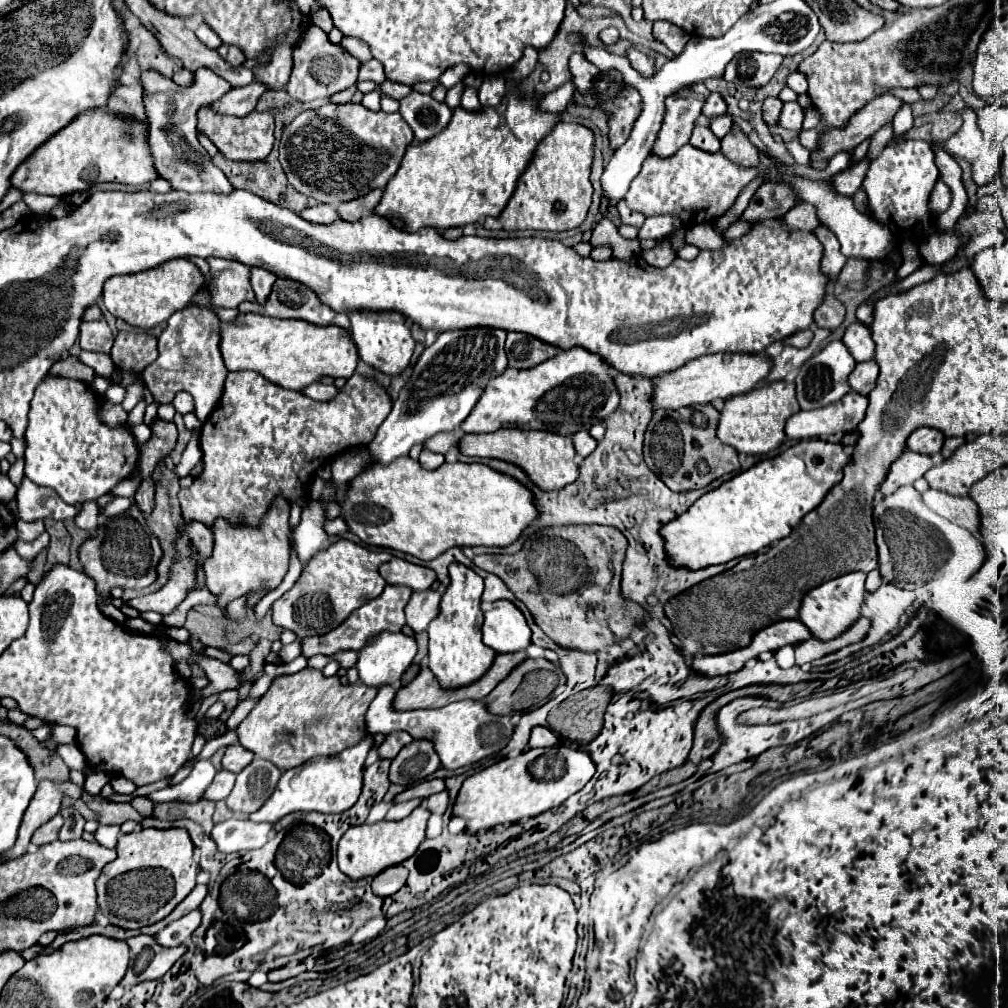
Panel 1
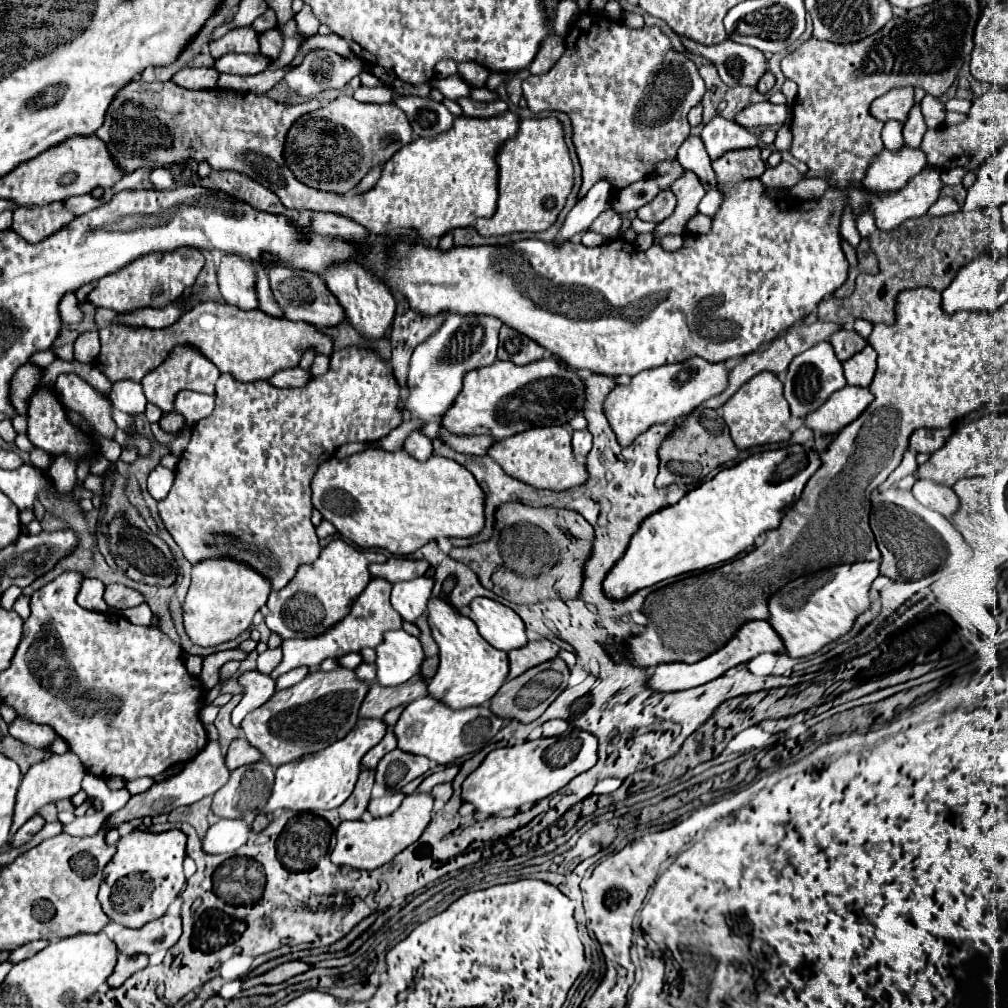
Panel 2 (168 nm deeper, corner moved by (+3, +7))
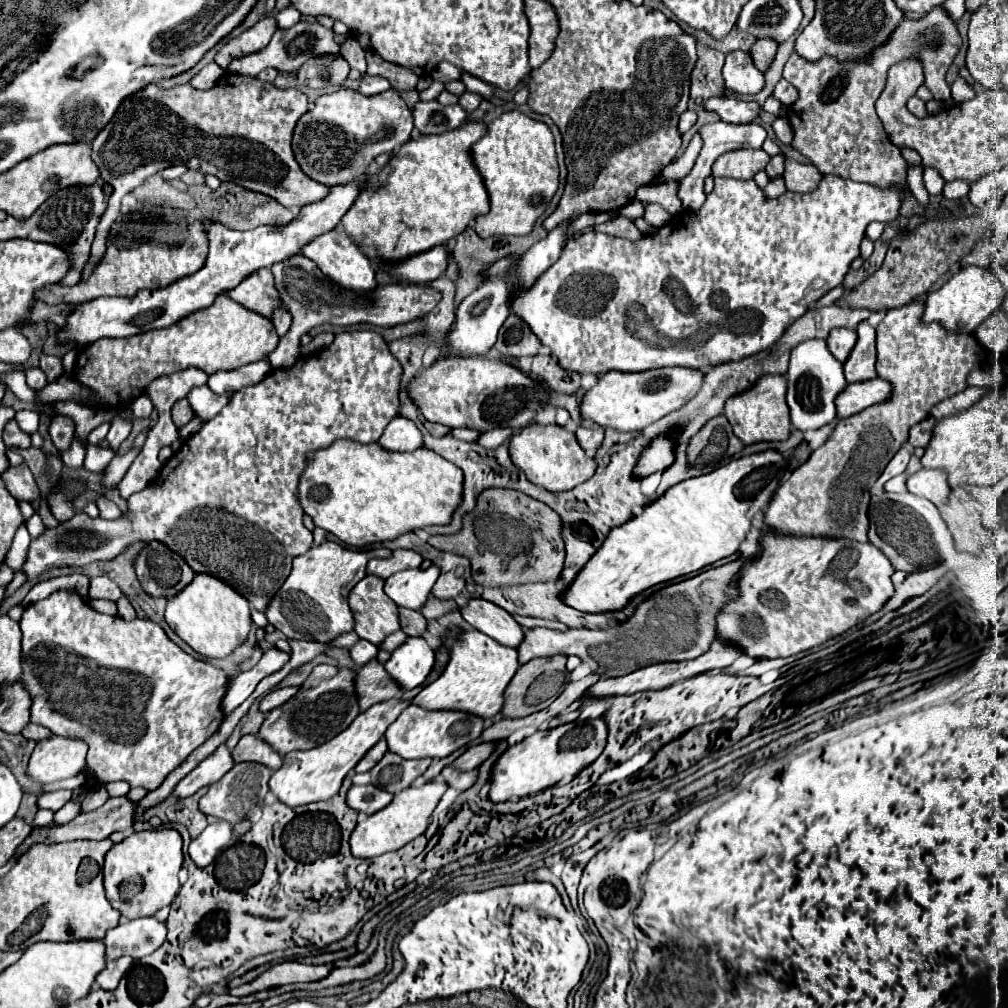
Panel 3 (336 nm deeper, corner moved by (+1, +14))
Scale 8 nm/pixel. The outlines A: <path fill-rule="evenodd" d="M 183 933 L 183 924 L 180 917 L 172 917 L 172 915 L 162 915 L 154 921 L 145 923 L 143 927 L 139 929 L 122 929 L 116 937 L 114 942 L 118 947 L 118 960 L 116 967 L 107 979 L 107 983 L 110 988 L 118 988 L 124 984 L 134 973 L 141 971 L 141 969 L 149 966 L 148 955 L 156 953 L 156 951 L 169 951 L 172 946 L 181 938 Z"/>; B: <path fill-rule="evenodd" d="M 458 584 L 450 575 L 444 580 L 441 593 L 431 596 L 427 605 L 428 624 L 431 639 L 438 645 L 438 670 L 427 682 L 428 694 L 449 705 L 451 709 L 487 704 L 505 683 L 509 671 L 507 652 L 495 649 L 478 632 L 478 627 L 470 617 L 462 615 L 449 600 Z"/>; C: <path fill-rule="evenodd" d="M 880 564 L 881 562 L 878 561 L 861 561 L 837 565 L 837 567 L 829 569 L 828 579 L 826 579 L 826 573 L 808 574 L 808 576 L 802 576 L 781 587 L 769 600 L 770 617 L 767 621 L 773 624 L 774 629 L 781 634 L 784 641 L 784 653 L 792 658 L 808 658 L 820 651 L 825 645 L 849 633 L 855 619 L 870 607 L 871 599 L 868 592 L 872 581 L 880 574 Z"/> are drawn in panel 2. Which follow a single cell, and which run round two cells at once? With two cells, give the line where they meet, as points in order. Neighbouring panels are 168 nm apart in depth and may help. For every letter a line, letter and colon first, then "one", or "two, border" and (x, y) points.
A: two, border (119, 952), (124, 952), (128, 955), (137, 953), (147, 955)
B: one
C: one

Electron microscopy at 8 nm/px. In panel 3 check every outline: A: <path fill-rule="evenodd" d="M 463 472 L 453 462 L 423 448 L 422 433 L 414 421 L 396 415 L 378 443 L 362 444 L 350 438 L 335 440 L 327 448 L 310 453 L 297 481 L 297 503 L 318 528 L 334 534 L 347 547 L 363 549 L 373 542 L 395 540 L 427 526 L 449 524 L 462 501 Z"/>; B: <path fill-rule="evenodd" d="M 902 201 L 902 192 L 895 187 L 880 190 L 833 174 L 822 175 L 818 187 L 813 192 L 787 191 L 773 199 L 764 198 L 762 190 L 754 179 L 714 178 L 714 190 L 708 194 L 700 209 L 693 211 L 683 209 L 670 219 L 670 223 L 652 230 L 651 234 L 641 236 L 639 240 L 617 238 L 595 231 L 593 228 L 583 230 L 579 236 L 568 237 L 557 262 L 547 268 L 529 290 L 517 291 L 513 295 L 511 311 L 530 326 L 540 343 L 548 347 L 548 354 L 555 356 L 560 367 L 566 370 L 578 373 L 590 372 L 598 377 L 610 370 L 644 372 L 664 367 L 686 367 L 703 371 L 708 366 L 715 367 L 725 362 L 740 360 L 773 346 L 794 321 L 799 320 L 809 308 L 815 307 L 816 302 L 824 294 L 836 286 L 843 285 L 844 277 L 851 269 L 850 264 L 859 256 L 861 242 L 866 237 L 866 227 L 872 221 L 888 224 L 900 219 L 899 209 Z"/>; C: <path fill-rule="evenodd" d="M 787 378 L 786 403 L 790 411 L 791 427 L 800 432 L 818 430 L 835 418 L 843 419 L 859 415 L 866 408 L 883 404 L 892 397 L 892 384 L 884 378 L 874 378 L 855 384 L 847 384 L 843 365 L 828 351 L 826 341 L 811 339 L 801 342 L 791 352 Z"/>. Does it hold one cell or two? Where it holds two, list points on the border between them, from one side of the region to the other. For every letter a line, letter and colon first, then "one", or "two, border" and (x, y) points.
A: two, border (379, 442), (381, 447), (396, 451), (406, 451), (422, 447)
B: one
C: two, border (848, 384), (835, 398), (837, 417)

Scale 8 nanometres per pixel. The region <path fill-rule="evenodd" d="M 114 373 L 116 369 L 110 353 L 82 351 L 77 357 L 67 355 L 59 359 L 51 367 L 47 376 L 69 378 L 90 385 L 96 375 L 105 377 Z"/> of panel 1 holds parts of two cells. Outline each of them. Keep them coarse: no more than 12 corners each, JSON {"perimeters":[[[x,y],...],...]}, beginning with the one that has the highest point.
{"perimeters":[[[82,351],[77,358],[98,376],[116,373],[110,353]],[[67,355],[47,376],[69,378],[90,385],[93,368]]]}

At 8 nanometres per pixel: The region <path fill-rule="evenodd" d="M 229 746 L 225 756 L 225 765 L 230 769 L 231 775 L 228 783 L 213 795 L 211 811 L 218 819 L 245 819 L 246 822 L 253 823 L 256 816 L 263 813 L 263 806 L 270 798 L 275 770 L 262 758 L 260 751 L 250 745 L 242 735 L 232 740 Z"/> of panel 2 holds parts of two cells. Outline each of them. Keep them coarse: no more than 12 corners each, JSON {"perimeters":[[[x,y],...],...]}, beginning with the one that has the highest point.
{"perimeters":[[[242,735],[232,740],[225,756],[231,772],[262,760],[260,751]],[[263,758],[231,772],[213,795],[218,819],[253,823],[275,770]]]}

